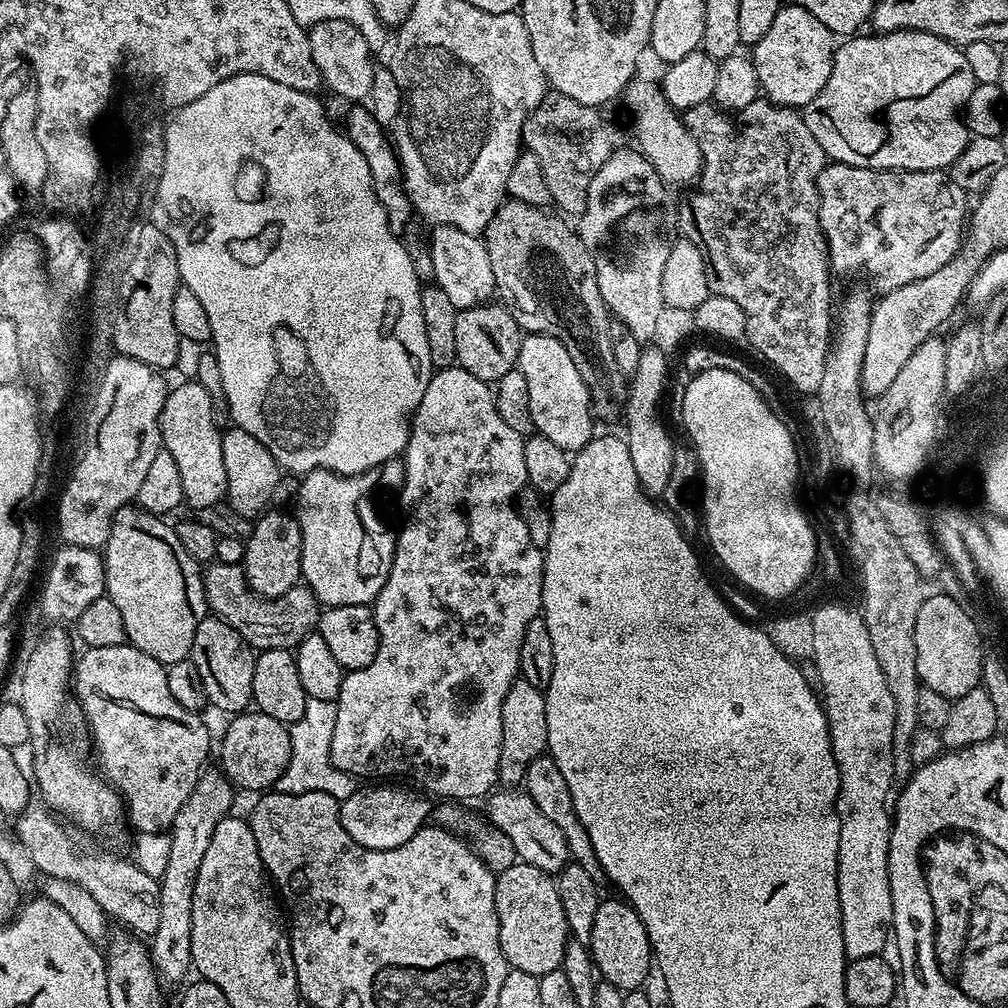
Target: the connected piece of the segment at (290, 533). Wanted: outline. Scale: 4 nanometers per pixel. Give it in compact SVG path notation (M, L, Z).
M268 510L263 513L255 521L256 524L252 528L252 533L246 536L244 546L244 558L242 567L244 569L245 578L248 580L249 587L256 593L257 596L265 600L278 598L280 595L286 594L292 587L301 583L302 577L300 574L300 559L302 558L302 534L300 527L296 521L295 515L286 513L284 510L276 510L280 512L272 512Z

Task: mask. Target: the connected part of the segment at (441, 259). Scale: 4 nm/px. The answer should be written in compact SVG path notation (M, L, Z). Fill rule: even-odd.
M436 226L432 231L432 277L441 290L454 302L457 310L487 304L496 292L494 270L490 267L490 254L480 236L466 234L451 226Z

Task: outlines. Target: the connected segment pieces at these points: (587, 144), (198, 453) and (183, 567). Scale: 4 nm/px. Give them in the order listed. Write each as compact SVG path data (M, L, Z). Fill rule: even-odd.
M549 91L542 98L542 102L538 102L538 106L524 123L523 147L532 152L538 166L542 166L542 178L546 178L546 186L550 190L552 204L568 218L578 218L584 213L590 182L614 151L612 132L604 125L600 114L602 114L600 108L582 106L582 102L574 102L574 98L566 98L566 94Z
M180 382L168 393L160 415L160 443L174 458L182 477L182 494L187 507L212 508L227 497L226 466L222 463L222 432L210 415L210 394L195 382Z
M139 506L119 508L112 516L112 525L108 541L105 542L104 557L104 591L118 606L122 613L122 626L127 643L133 644L142 654L150 654L159 664L170 665L182 662L192 655L194 630L198 622L209 615L208 603L204 597L204 573L201 565L178 542L178 534L167 519L145 512Z

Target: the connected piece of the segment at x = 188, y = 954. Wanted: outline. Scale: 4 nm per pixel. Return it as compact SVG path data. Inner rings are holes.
M205 770L201 772L192 793L174 814L174 822L170 829L168 844L166 840L166 852L168 857L163 857L162 871L158 877L160 885L160 901L158 902L158 930L150 938L150 951L152 953L152 964L156 967L156 975L160 977L165 985L176 984L192 968L192 943L190 942L190 926L192 925L192 890L196 881L198 866L202 864L202 857L206 854L206 846L210 844L210 838L218 826L229 815L232 808L232 795L234 789L232 783L224 777L219 770Z

